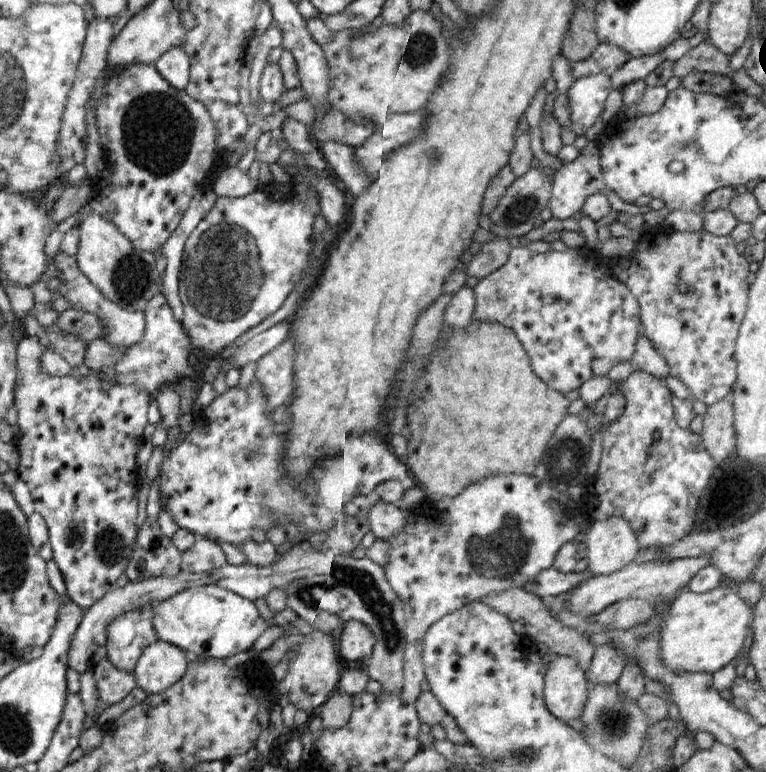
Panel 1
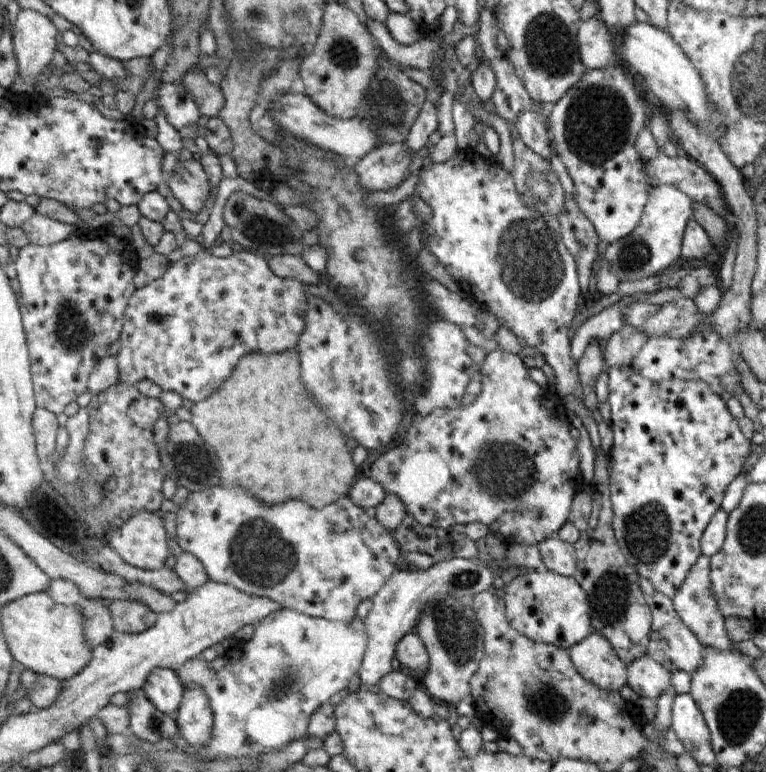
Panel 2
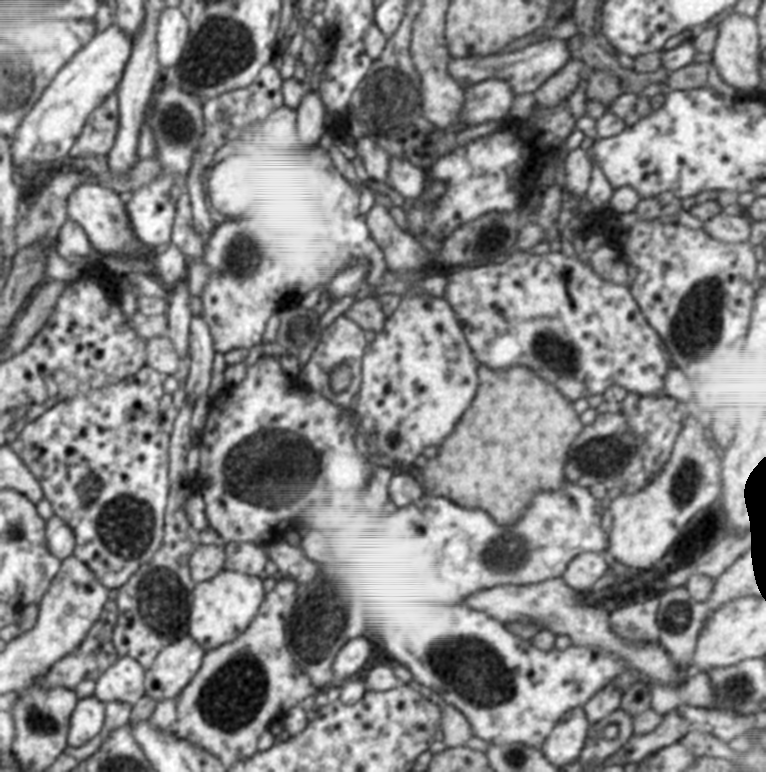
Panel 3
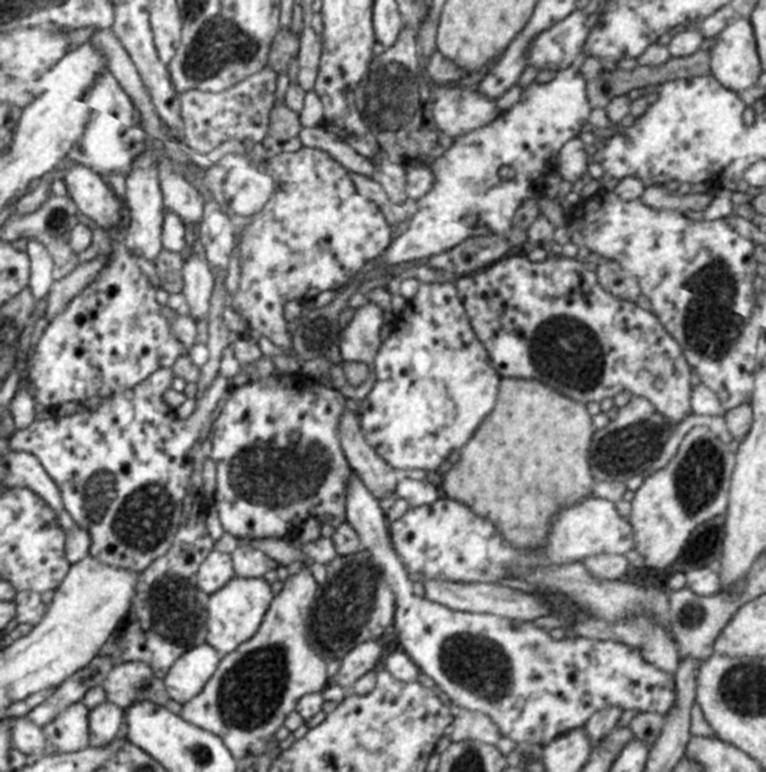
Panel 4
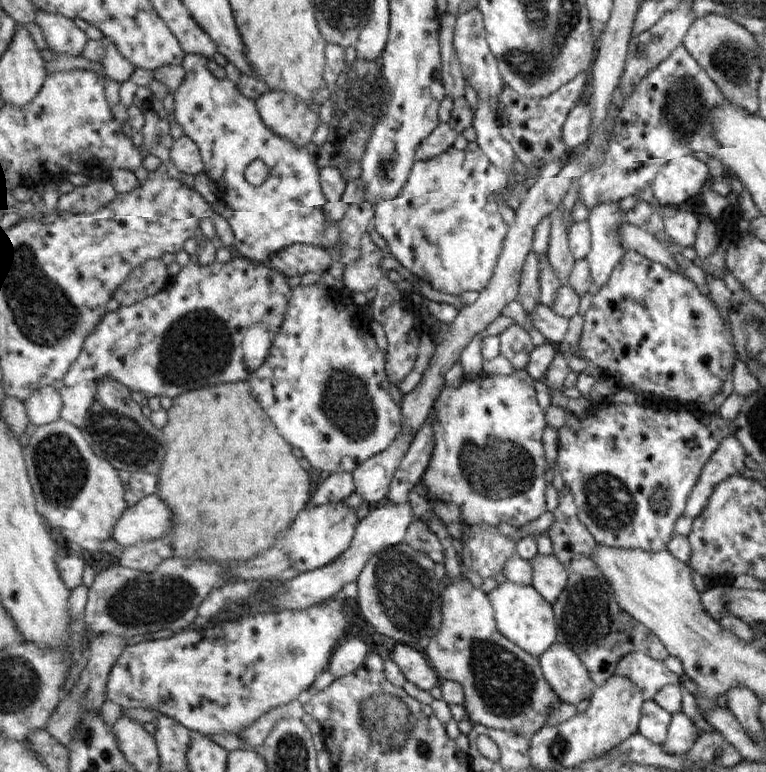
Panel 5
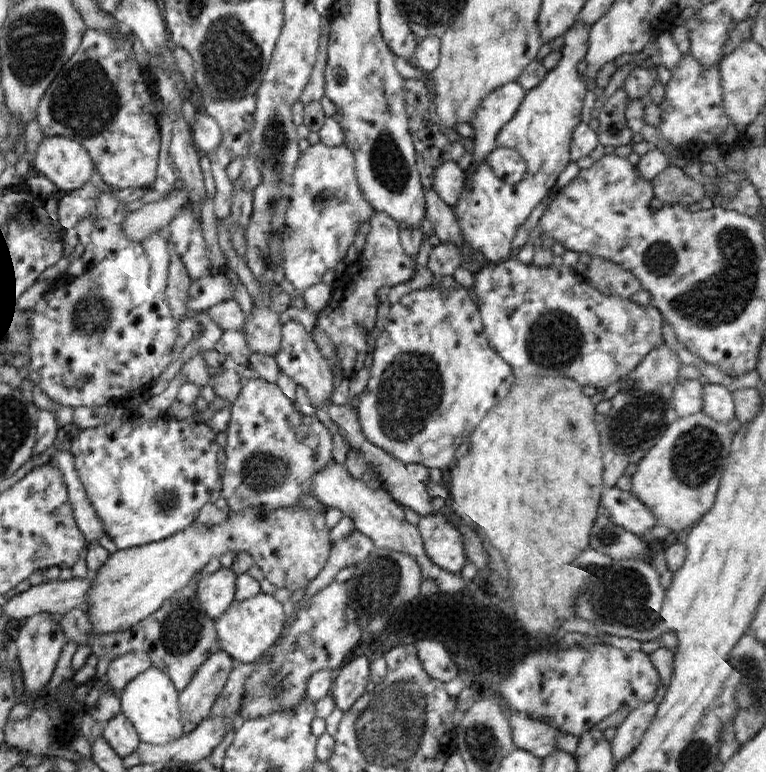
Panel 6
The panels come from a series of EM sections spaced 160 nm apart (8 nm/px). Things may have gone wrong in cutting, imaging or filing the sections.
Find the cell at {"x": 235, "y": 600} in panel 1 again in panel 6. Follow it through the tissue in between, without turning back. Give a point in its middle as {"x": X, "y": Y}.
{"x": 249, "y": 629}

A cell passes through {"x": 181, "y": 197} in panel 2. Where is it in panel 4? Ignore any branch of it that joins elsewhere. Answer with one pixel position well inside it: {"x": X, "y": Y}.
{"x": 574, "y": 156}

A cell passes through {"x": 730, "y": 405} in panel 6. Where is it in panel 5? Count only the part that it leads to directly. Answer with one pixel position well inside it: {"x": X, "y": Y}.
{"x": 44, "y": 406}

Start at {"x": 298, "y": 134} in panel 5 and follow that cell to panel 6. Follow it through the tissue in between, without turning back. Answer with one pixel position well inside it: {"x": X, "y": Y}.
{"x": 499, "y": 107}

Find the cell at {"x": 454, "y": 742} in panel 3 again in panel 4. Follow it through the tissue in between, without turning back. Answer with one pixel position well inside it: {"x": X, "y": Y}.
{"x": 470, "y": 725}

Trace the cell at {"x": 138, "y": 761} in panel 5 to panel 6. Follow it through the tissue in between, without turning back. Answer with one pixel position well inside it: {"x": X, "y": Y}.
{"x": 628, "y": 737}

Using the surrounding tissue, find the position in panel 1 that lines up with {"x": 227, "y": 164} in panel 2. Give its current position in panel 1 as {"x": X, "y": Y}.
{"x": 540, "y": 155}

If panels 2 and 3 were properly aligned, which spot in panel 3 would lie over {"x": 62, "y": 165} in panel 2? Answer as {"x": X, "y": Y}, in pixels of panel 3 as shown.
{"x": 703, "y": 165}

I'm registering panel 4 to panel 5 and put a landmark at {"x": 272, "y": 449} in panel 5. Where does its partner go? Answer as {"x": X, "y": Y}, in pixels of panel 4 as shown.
{"x": 492, "y": 452}

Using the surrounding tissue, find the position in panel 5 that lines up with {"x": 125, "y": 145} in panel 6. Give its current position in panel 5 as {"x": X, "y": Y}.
{"x": 638, "y": 152}

